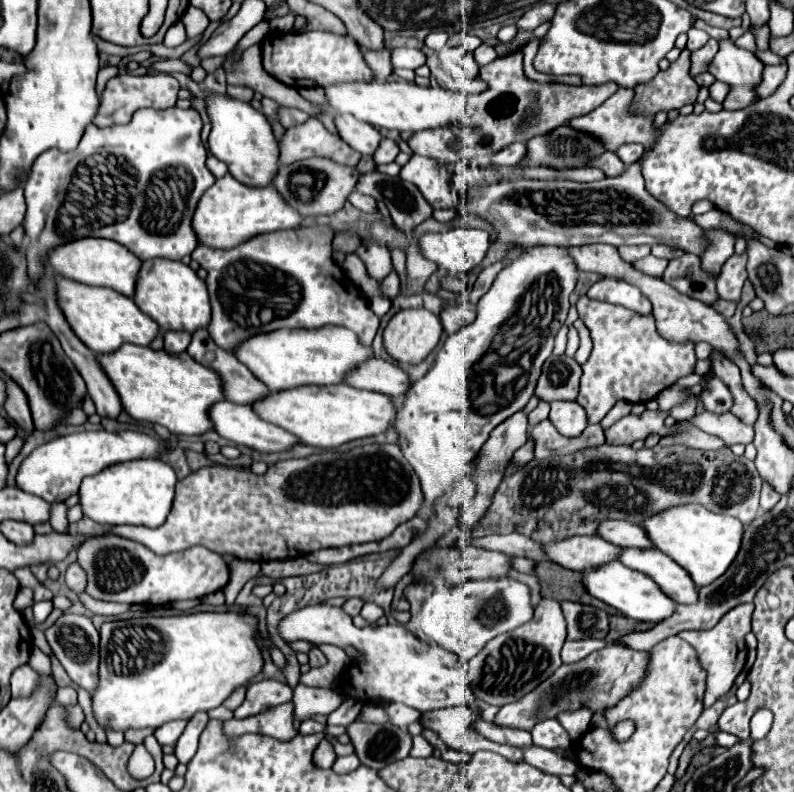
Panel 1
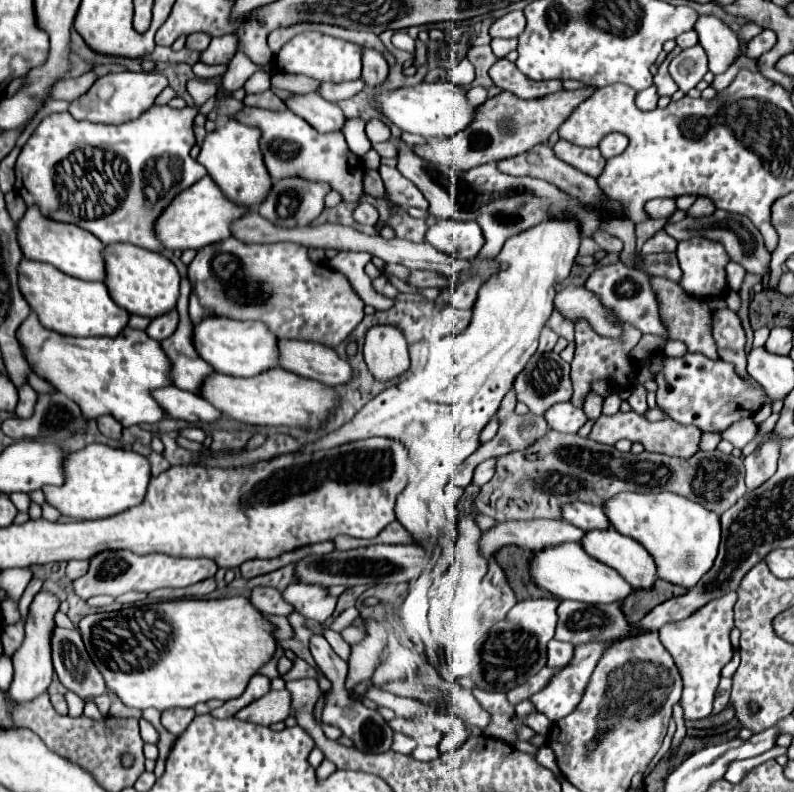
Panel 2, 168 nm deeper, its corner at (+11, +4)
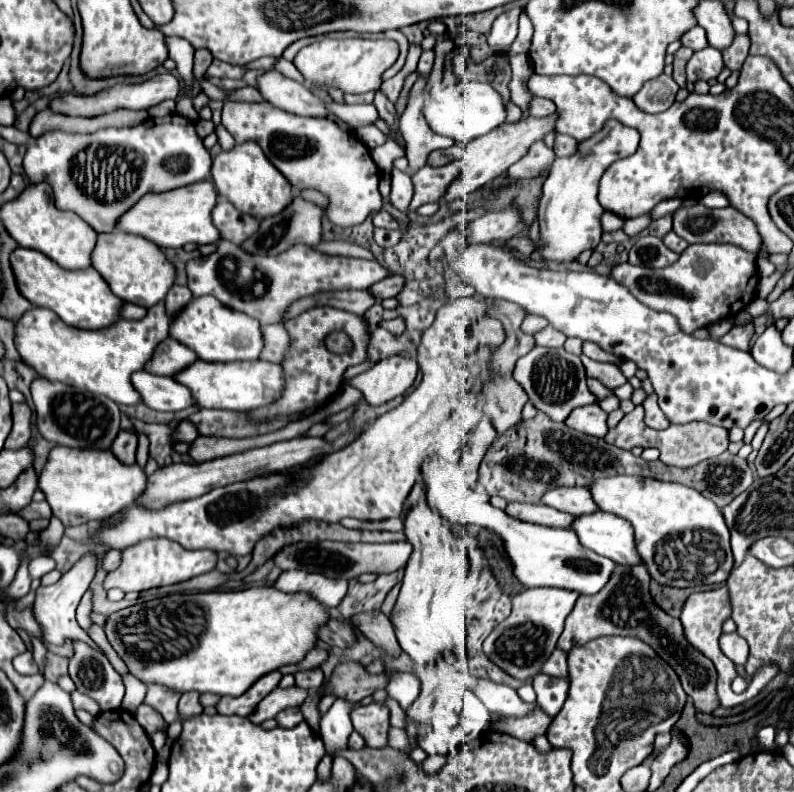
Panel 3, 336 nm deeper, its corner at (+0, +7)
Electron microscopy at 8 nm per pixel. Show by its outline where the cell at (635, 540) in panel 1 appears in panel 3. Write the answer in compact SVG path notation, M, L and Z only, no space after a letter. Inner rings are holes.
M558 486L556 490L548 490L548 494L544 494L542 502L560 512L568 512L572 516L592 514L598 510L598 506L592 502L590 492L584 488L578 488L578 486L568 486L568 488Z

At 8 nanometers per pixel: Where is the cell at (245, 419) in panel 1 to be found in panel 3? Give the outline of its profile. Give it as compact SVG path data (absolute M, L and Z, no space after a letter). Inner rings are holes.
M138 370L132 374L132 386L136 386L136 392L152 410L178 412L194 404L190 390L178 384L174 378L160 378L146 370Z

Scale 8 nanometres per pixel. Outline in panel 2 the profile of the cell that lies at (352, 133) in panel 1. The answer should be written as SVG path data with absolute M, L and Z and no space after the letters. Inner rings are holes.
M317 93L297 95L287 101L287 107L293 113L297 113L299 117L303 117L311 127L315 127L321 133L341 131L347 121L347 117L343 115L339 105L325 101Z

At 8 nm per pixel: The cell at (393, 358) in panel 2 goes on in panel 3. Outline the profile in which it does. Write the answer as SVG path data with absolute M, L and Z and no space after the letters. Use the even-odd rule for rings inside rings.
M390 356L380 360L372 370L362 372L348 380L350 386L362 390L364 400L370 406L382 406L396 396L404 394L418 374L418 364L414 358L402 358L402 356Z

